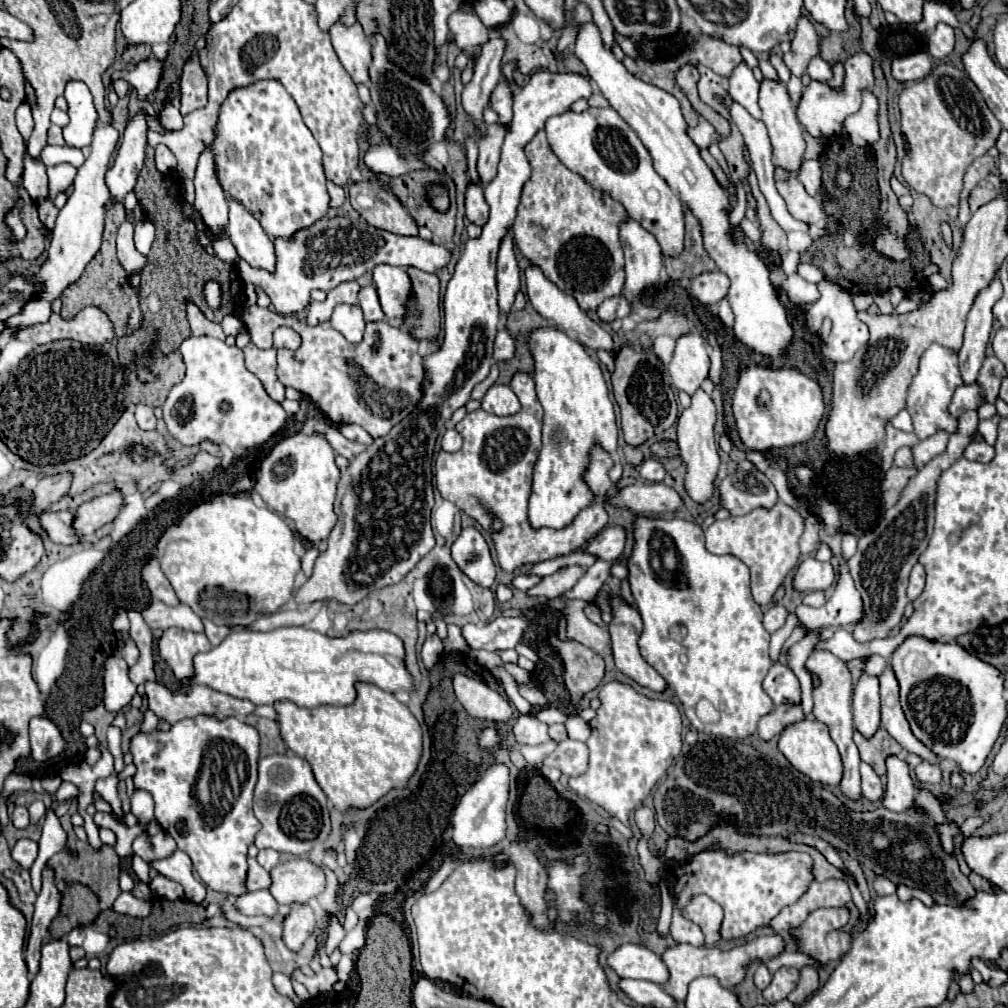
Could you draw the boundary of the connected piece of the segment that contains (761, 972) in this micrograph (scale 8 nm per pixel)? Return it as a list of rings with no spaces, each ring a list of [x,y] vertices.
[[[758,967],[756,973],[754,973],[754,983],[756,983],[756,987],[758,987],[758,989],[766,989],[770,981],[772,981],[770,971],[768,971],[766,967]]]

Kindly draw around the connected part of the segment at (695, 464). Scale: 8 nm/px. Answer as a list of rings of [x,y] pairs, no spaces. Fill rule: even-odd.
[[[698,389],[692,395],[692,405],[688,409],[684,409],[682,415],[678,417],[678,431],[676,431],[682,461],[688,465],[686,491],[698,503],[704,503],[712,497],[712,489],[714,489],[712,483],[714,483],[714,477],[716,477],[716,471],[720,465],[716,443],[714,443],[714,423],[716,423],[714,401],[704,389]]]

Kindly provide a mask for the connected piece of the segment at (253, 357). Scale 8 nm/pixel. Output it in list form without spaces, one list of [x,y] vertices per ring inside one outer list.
[[[248,343],[244,347],[244,357],[246,357],[246,369],[262,381],[266,393],[274,401],[282,401],[284,399],[284,385],[276,377],[274,359],[272,359],[270,351],[262,351],[254,343]]]

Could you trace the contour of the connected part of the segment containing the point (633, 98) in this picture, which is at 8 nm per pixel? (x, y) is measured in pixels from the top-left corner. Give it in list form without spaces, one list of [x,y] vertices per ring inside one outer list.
[[[582,23],[578,27],[576,41],[572,45],[574,55],[586,65],[590,79],[600,89],[600,93],[610,101],[610,105],[618,111],[618,115],[638,133],[646,149],[650,151],[654,159],[654,169],[666,179],[666,183],[680,193],[680,199],[688,209],[700,219],[702,231],[704,231],[704,247],[708,255],[716,261],[718,269],[724,271],[730,277],[730,289],[728,289],[728,301],[732,305],[732,311],[736,315],[734,321],[734,333],[736,337],[748,345],[750,349],[768,355],[778,357],[792,339],[792,327],[786,317],[786,309],[778,299],[776,287],[770,281],[768,267],[760,261],[760,257],[754,251],[748,251],[740,233],[740,227],[736,231],[738,241],[730,241],[728,233],[728,199],[724,189],[718,185],[716,177],[712,175],[710,167],[704,163],[704,159],[698,153],[698,147],[692,143],[692,139],[686,135],[686,121],[680,111],[680,103],[674,95],[668,91],[650,85],[624,67],[622,61],[618,61],[610,49],[604,47],[604,41],[600,37],[600,31],[594,23]]]

